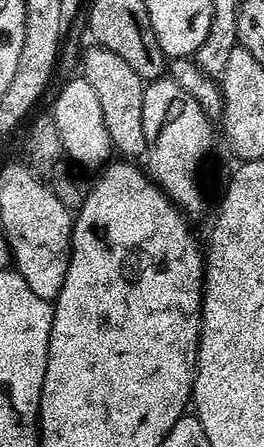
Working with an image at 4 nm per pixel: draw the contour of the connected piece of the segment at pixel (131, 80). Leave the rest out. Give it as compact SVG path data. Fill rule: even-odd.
M90 46L83 55L83 78L95 89L95 97L99 97L99 105L103 109L103 125L107 125L109 142L114 152L122 151L122 156L137 157L145 151L145 134L143 133L143 93L145 83L123 61L123 57L111 53L111 49Z

